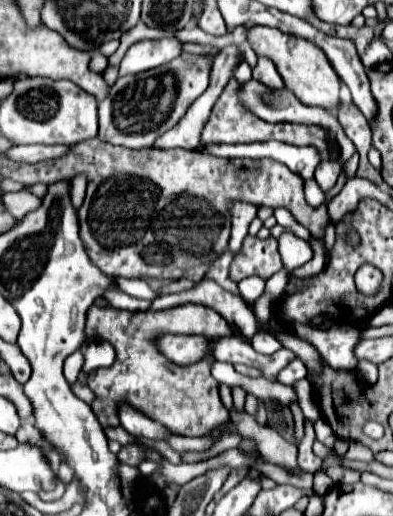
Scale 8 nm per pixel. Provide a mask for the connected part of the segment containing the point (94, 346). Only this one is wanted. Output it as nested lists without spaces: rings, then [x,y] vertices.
[[[90,339],[90,341],[86,341],[80,347],[80,351],[84,353],[84,359],[86,359],[86,363],[82,367],[82,373],[78,375],[78,383],[80,385],[88,385],[90,371],[94,371],[96,367],[108,367],[116,359],[114,347],[108,341],[102,341],[102,339]]]

